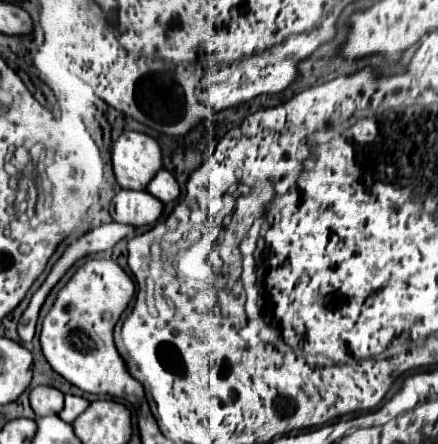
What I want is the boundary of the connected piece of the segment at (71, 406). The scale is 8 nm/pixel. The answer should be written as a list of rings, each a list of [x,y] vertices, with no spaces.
[[[66,395],[66,399],[64,399],[64,409],[58,413],[58,417],[60,417],[62,421],[66,421],[66,423],[72,423],[88,405],[90,405],[90,403],[88,403],[86,399],[82,399],[82,397]]]

